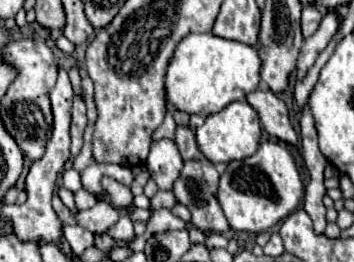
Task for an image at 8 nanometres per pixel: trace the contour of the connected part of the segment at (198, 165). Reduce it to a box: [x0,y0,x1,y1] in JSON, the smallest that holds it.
[172,159,230,233]

